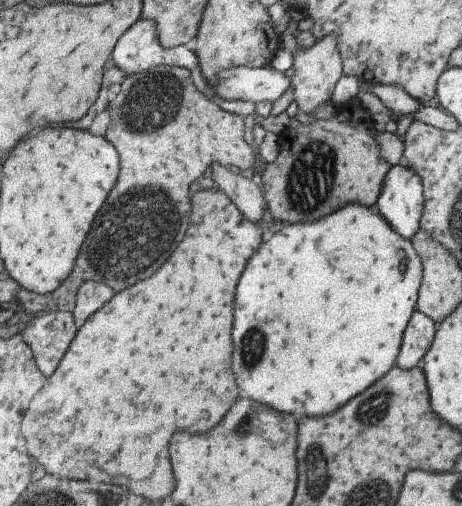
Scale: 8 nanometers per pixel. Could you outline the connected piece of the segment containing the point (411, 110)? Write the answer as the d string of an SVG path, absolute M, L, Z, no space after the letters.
M371 84L368 90L373 93L373 96L379 98L385 108L389 108L393 114L399 116L395 122L397 128L395 128L394 134L399 138L404 136L407 128L415 122L415 118L413 118L415 112L424 104L415 98L411 98L403 88L393 86L393 84L391 86L389 84Z

